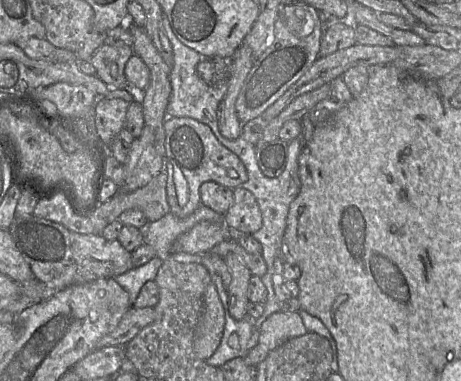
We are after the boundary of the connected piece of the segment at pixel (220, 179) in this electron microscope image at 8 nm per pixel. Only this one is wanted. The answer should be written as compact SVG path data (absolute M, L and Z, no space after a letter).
M167 117L163 127L167 158L164 159L166 194L173 215L186 218L199 207L200 186L204 182L213 181L231 189L246 182L248 174L242 161L216 139L207 125L189 117Z

